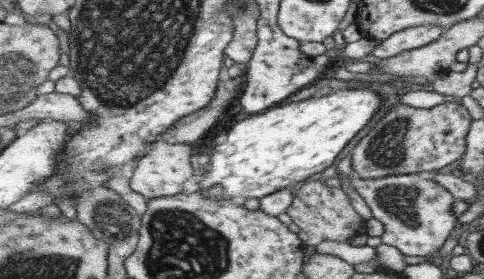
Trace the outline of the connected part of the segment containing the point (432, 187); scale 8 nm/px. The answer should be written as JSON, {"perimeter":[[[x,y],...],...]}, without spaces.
{"perimeter":[[[425,174],[391,175],[379,179],[355,176],[351,184],[370,207],[372,217],[382,223],[382,243],[397,247],[404,256],[436,256],[458,222],[451,210],[457,199],[448,189]]]}

